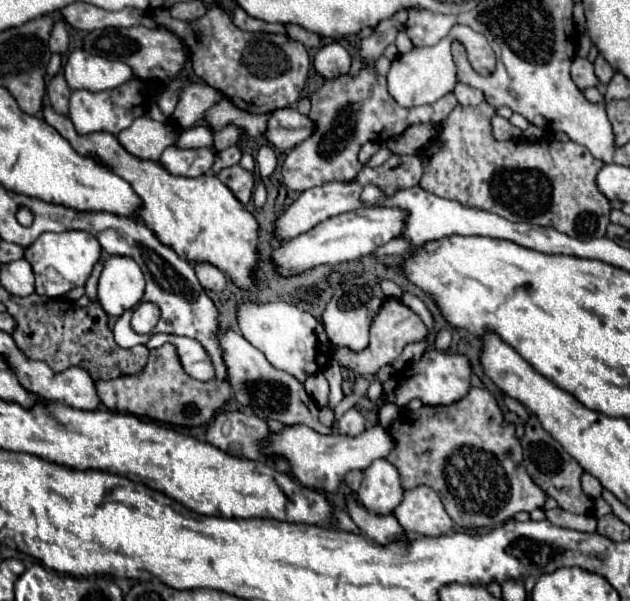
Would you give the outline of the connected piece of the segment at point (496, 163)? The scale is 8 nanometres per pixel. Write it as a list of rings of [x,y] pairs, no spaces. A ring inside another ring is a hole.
[[[485,101],[475,107],[457,105],[449,113],[449,117],[443,121],[437,139],[421,153],[425,173],[419,181],[419,187],[437,197],[459,201],[465,207],[475,207],[501,215],[507,221],[553,227],[575,239],[605,237],[611,203],[597,189],[595,183],[595,177],[605,163],[601,159],[593,159],[593,155],[583,145],[577,145],[573,141],[561,143],[553,139],[539,139],[539,141],[515,139],[499,143],[491,135],[491,111],[495,111],[495,107]]]

